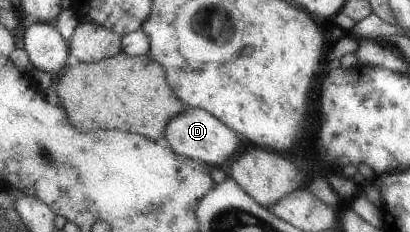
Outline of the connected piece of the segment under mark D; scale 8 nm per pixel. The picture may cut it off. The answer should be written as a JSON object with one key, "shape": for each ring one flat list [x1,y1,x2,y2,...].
{"shape":[[186,107,183,112,175,115,168,122,164,137,169,141,172,149,180,155,200,160,211,167,224,167,226,161,238,157,240,153,240,139,228,124,221,122,213,113,205,109]]}

